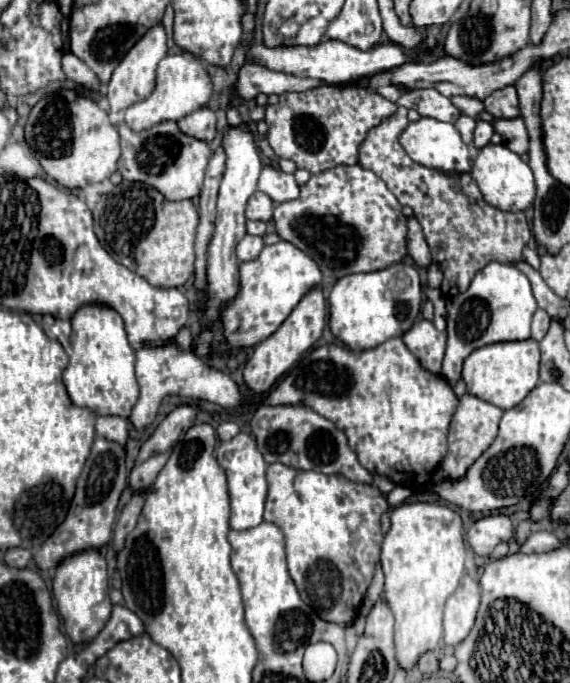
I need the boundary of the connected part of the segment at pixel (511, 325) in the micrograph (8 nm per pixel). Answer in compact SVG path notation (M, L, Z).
M489 262L477 276L471 286L447 300L447 350L443 358L441 376L455 386L461 378L463 360L477 348L493 342L509 340L527 340L531 336L531 318L537 310L537 302L531 292L527 276L515 266Z

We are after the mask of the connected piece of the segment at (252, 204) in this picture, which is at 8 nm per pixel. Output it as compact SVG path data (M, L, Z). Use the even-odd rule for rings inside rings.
M255 192L255 194L247 200L245 216L247 216L249 220L269 222L271 216L273 216L273 200L269 200L269 196L265 196L263 192Z

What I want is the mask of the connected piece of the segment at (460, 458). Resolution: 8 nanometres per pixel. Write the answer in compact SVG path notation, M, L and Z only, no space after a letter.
M463 394L459 398L459 406L457 406L457 412L451 420L451 428L449 428L449 452L447 456L443 458L439 470L435 472L433 480L435 482L441 482L441 480L459 480L467 468L491 446L491 442L495 440L497 436L497 430L499 430L499 420L501 420L503 412L501 408L473 396L473 394Z

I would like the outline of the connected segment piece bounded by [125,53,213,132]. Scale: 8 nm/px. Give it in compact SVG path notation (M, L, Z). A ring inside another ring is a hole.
M189 53L168 54L159 62L157 86L155 86L153 94L147 100L133 104L131 108L125 110L125 124L133 132L141 132L141 130L147 130L153 124L159 124L165 120L179 122L181 118L189 116L197 108L205 106L211 100L211 94L213 94L213 82L205 70L205 64L199 58L195 58Z

